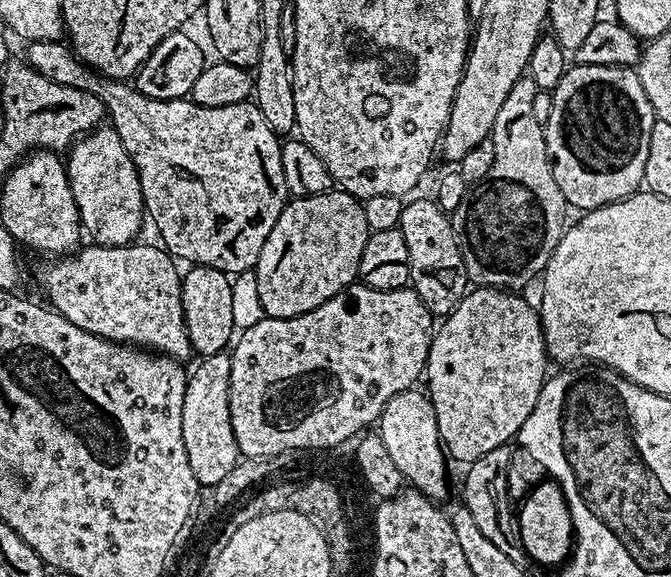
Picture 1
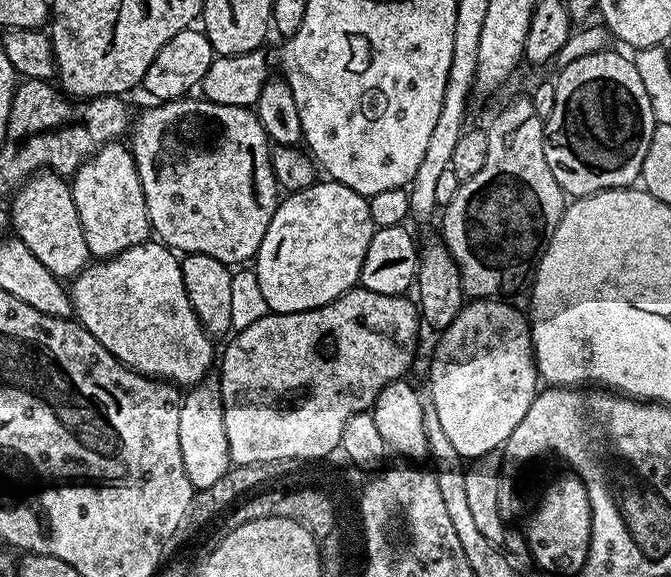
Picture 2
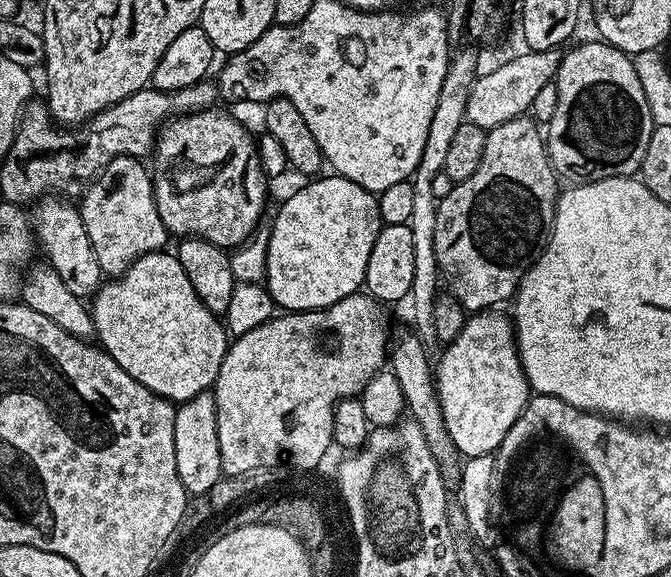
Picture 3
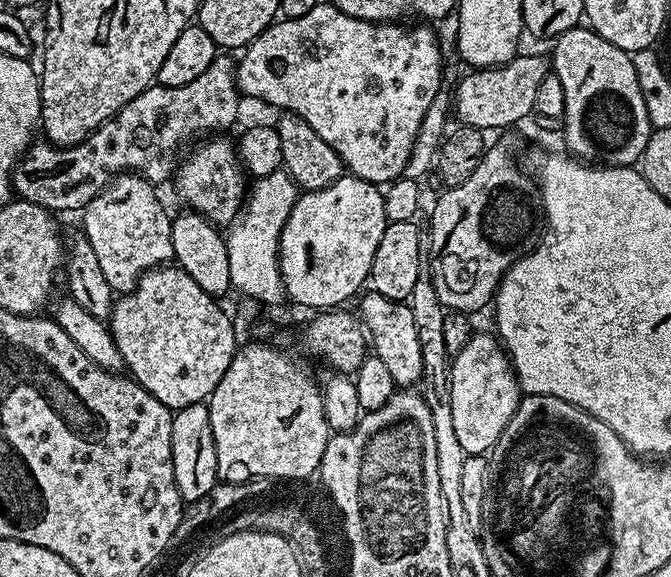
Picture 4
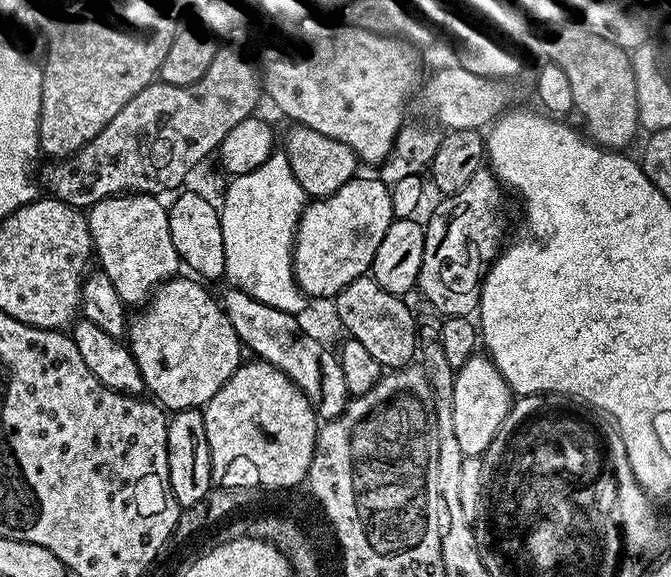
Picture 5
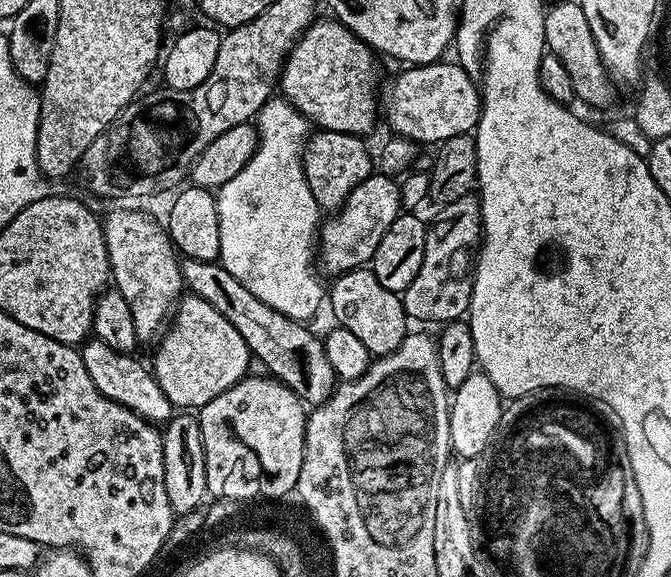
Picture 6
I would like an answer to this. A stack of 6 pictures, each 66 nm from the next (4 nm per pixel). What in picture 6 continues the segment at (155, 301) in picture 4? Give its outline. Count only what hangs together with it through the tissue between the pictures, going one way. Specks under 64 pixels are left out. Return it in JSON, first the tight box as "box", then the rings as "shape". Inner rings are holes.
{"box":[150,294,254,410],"shape":[[[193,294],[185,295],[176,305],[174,319],[167,325],[162,339],[155,348],[156,357],[150,360],[152,374],[158,386],[162,386],[162,394],[166,394],[166,398],[170,398],[173,406],[180,410],[199,410],[206,402],[218,398],[218,394],[233,388],[239,380],[249,375],[248,363],[253,363],[254,360],[238,330],[210,302]]]}

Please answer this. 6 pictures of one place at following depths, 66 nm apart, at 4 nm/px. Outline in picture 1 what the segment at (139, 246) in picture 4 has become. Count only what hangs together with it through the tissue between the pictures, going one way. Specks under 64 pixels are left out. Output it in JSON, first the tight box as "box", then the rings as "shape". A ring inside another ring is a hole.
{"box":[66,126,146,248],"shape":[[[110,126],[93,128],[87,136],[81,136],[76,143],[66,152],[66,167],[68,169],[68,181],[70,190],[74,190],[74,202],[78,206],[80,223],[83,231],[88,232],[91,243],[105,244],[108,248],[133,243],[140,232],[140,227],[146,224],[144,211],[144,199],[142,198],[142,186],[138,178],[138,170],[126,154],[126,146],[122,146],[122,138]]]}

